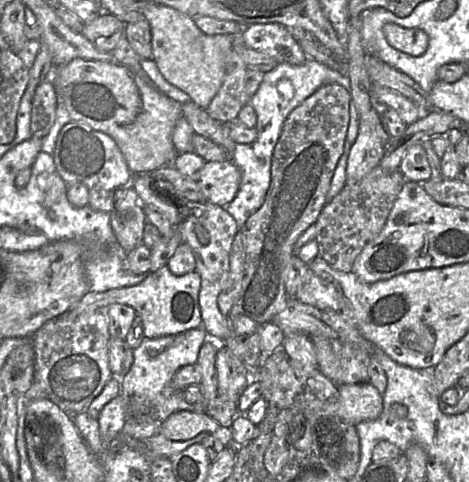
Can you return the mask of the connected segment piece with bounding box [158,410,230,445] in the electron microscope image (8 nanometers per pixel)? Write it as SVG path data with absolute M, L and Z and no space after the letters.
M181 410L172 413L160 423L158 433L174 441L189 440L201 432L218 434L218 438L226 445L230 440L230 429L222 428L204 412Z

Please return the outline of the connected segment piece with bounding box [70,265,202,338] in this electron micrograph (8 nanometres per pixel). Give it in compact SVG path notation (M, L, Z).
M165 265L148 273L137 285L110 289L105 292L88 291L81 300L70 309L72 312L91 313L106 310L112 304L125 304L132 307L142 319L144 335L147 338L158 338L165 335L179 335L186 331L202 327L202 317L198 295L201 279L196 271L176 276Z

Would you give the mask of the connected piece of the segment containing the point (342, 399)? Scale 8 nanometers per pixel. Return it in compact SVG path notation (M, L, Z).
M370 382L363 384L340 384L336 398L335 414L343 421L357 425L362 421L376 420L383 412L383 395Z

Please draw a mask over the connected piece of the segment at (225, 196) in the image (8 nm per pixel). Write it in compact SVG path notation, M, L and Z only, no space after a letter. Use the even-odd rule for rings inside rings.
M233 160L206 162L201 170L198 184L205 201L226 207L235 197L241 174Z

